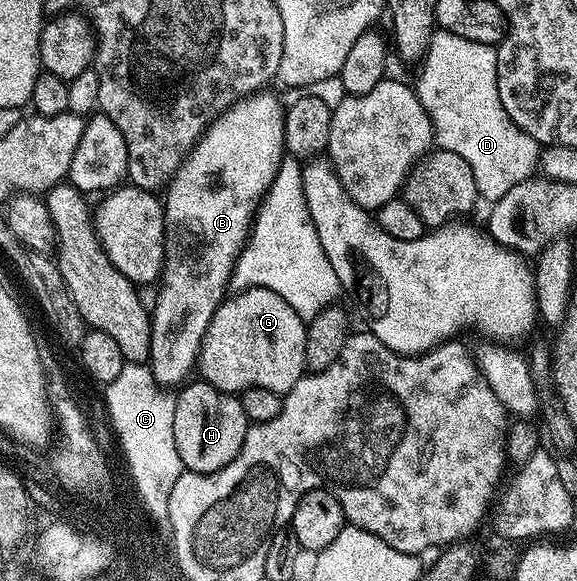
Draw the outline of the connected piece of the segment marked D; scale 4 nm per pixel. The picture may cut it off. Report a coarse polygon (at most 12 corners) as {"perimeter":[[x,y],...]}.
{"perimeter":[[440,28],[414,89],[435,145],[497,202],[540,143],[498,96],[496,46]]}

